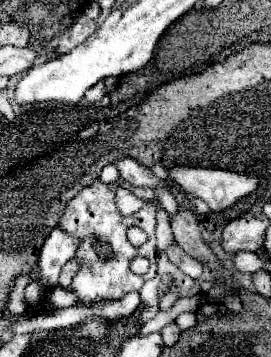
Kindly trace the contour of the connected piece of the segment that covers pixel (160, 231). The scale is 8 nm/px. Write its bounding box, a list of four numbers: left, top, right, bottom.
[156,208,174,251]

